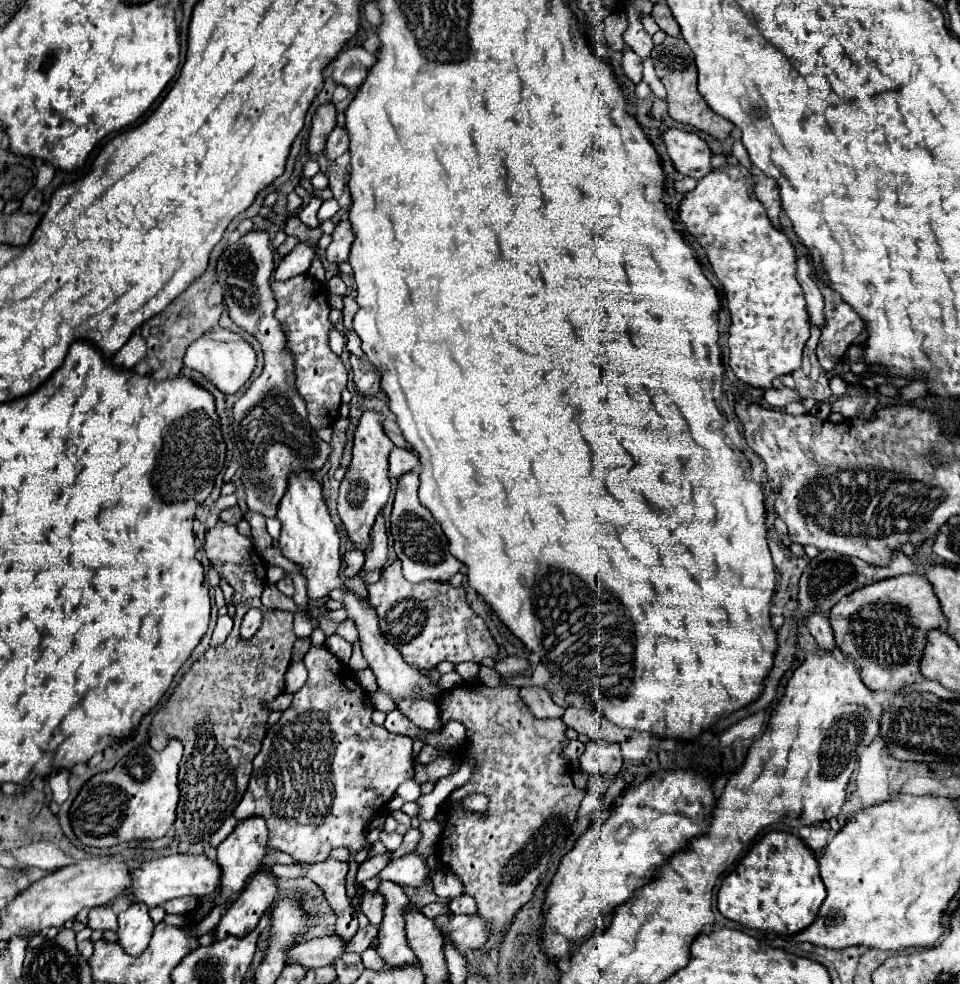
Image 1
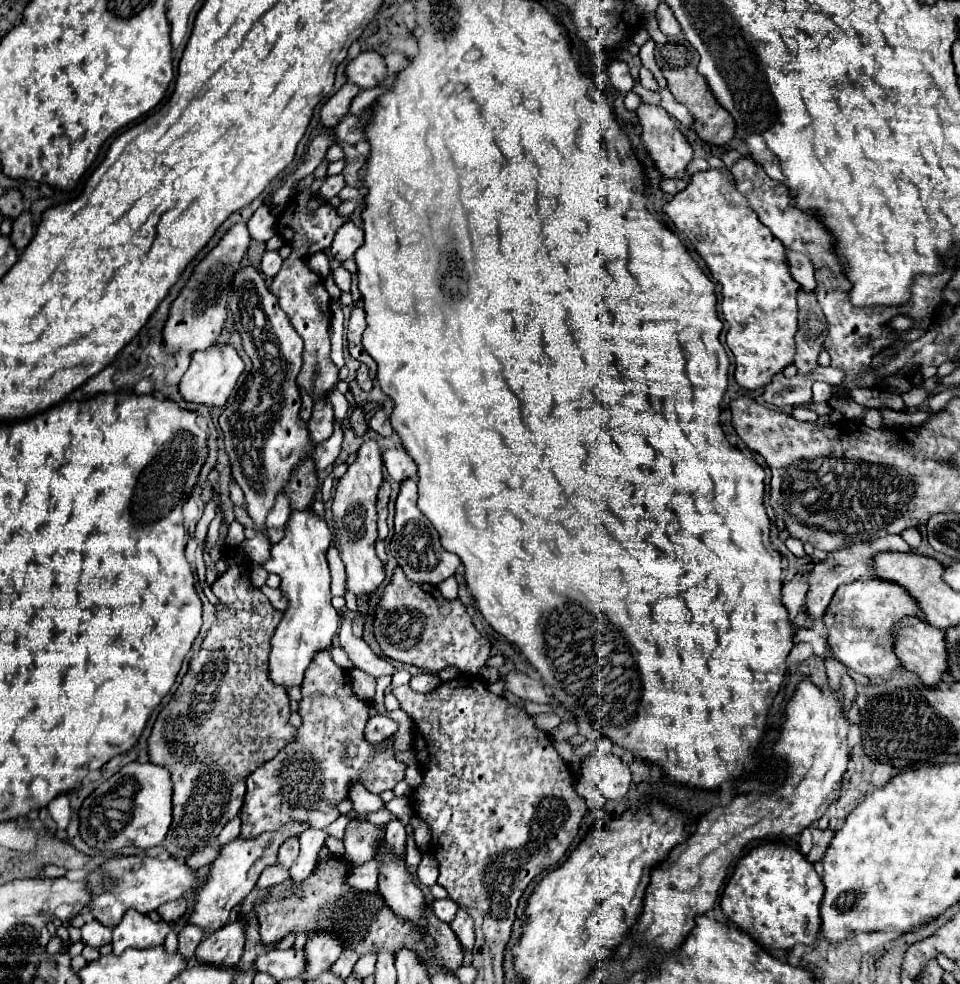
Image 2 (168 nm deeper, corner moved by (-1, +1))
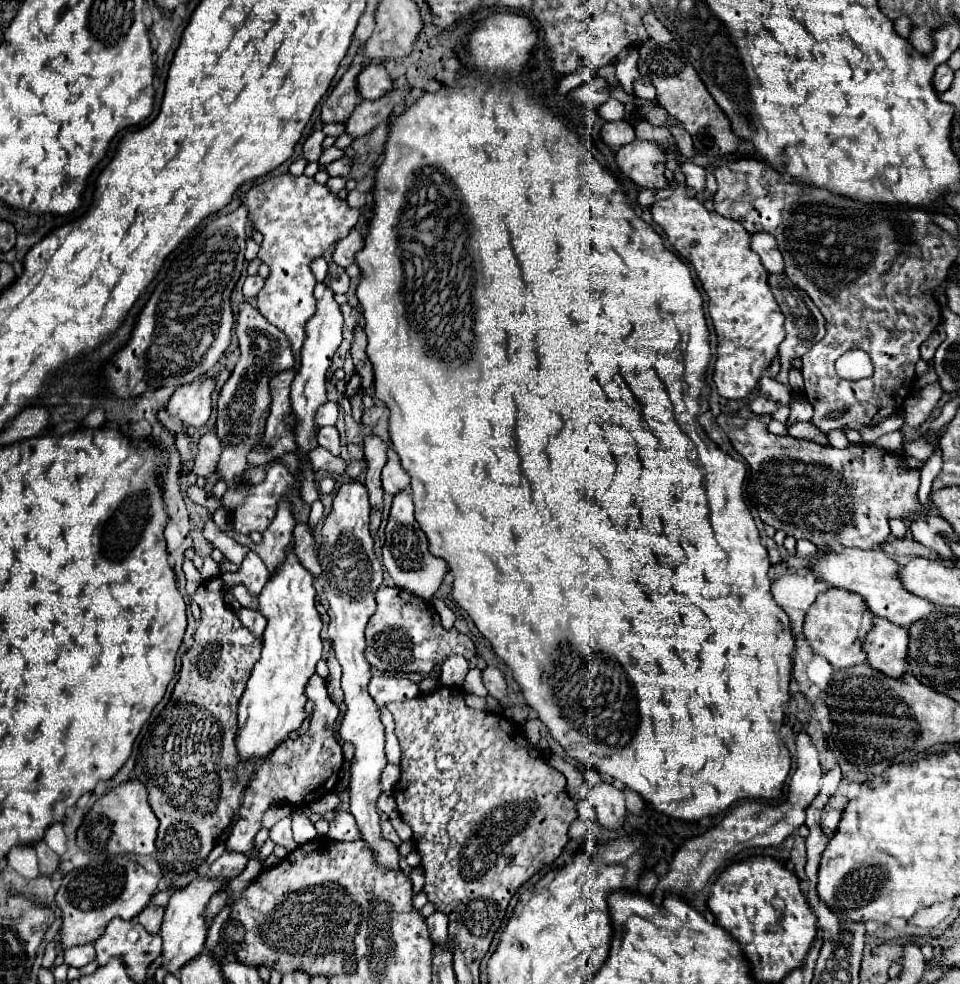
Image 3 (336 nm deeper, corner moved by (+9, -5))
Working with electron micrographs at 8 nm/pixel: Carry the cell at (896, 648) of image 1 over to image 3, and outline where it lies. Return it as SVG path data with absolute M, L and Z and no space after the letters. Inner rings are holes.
M830 588L826 592L820 592L816 602L806 612L804 620L804 636L812 650L824 656L836 668L868 664L866 652L862 652L862 640L870 632L870 628L874 628L874 614L866 608L866 602L858 594L846 592L842 588Z

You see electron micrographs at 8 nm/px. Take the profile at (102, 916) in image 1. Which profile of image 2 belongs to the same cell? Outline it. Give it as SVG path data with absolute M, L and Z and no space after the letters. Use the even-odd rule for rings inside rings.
M88 920L82 926L82 942L86 946L100 948L104 944L110 944L110 938L112 938L112 930L106 926L100 926L100 922L96 922L96 920Z

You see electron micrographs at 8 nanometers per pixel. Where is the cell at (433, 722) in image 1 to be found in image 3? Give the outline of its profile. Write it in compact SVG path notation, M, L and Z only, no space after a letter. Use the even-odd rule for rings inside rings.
M286 552L286 560L278 566L278 572L272 574L272 578L266 582L266 586L260 592L260 606L258 610L266 616L268 624L264 630L264 648L262 658L256 662L250 680L246 684L246 690L240 698L238 708L238 734L236 744L242 760L252 756L266 756L270 750L274 750L290 732L298 730L304 720L304 686L308 678L314 674L314 668L318 660L322 658L322 618L316 610L316 590L314 590L314 576L300 564L296 552Z

